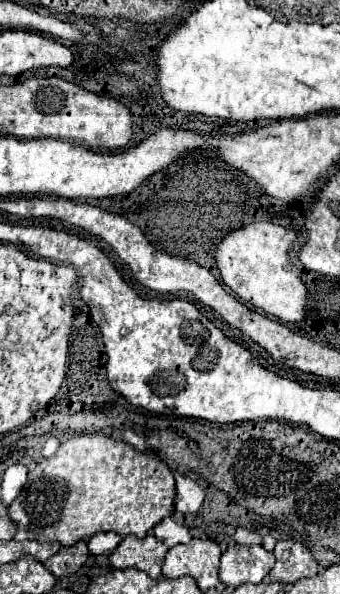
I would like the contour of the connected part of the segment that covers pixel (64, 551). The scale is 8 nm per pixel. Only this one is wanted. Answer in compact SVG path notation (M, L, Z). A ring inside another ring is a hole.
M79 542L71 548L61 548L55 556L51 556L47 562L45 562L45 568L57 576L57 578L65 578L65 576L71 576L75 574L87 560L89 556L89 550L87 550L87 544L85 542Z

